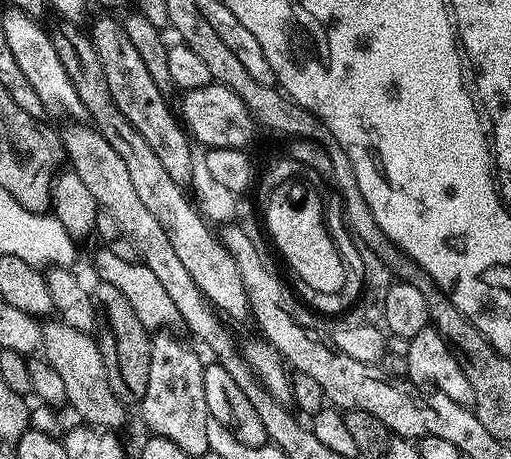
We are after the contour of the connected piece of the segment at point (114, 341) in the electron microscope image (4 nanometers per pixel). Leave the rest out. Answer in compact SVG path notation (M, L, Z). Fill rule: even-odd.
M101 281L89 288L90 300L98 315L96 324L96 342L104 357L104 369L108 373L108 385L112 385L112 393L127 404L137 404L144 397L144 389L148 389L148 365L150 364L151 332L136 317L132 305L114 288Z

